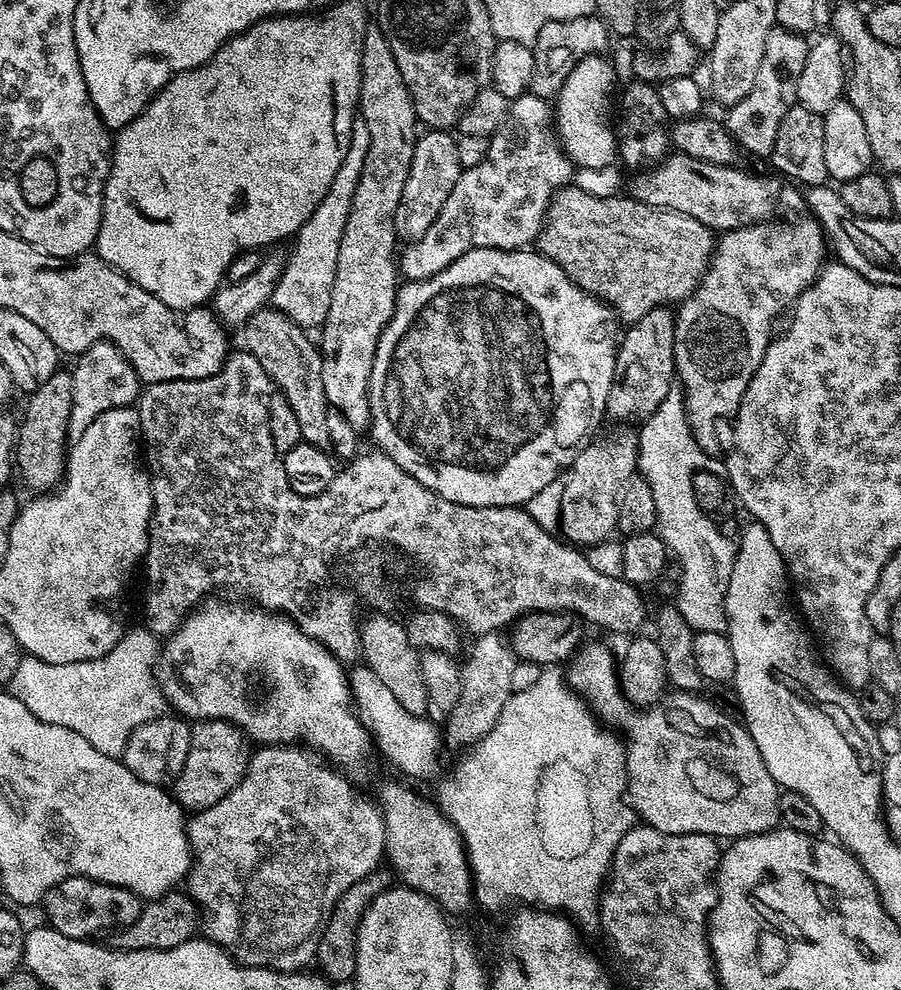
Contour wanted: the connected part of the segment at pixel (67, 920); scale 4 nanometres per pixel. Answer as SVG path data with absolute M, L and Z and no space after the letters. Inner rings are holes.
M67 876L58 890L48 893L43 905L44 912L48 915L47 923L54 930L79 940L99 937L96 936L99 932L108 934L115 929L125 928L138 919L141 907L141 897L134 895L130 889L103 884L85 876Z

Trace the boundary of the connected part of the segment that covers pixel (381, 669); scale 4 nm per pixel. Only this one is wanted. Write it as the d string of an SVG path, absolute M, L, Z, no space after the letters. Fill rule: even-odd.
M372 614L368 621L365 619L361 623L360 654L363 663L368 663L369 670L376 675L373 676L375 683L382 685L384 691L394 694L404 710L410 710L415 716L424 716L430 705L426 681L422 678L421 653L410 642L407 627L401 621L399 624L384 615L388 614Z

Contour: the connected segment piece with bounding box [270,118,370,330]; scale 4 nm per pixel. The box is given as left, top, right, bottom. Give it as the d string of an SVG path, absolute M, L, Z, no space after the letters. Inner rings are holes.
M359 118L353 120L352 141L346 150L346 158L342 158L342 166L338 166L338 174L334 174L330 190L324 195L312 217L296 232L291 241L292 253L287 253L284 272L274 286L271 307L286 314L286 318L305 330L319 329L330 310L330 294L334 286L334 274L338 270L338 246L342 246L342 230L346 230L350 202L354 198L354 190L362 174L362 162L366 162L366 150L369 146L366 122Z

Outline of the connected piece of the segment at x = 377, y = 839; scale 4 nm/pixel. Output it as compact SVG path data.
M286 744L260 746L251 753L242 782L238 782L238 786L234 786L234 790L230 790L226 798L222 798L206 810L195 813L187 821L188 845L192 847L193 862L186 877L186 891L196 901L202 913L203 935L214 941L219 948L225 948L232 955L232 959L240 964L254 968L273 968L275 972L299 972L307 969L316 959L322 930L338 898L342 898L342 894L346 894L346 890L350 890L354 882L366 878L366 874L381 867L385 859L384 816L379 810L377 801L367 800L340 772L343 771L329 766L315 751L305 750L300 746Z

